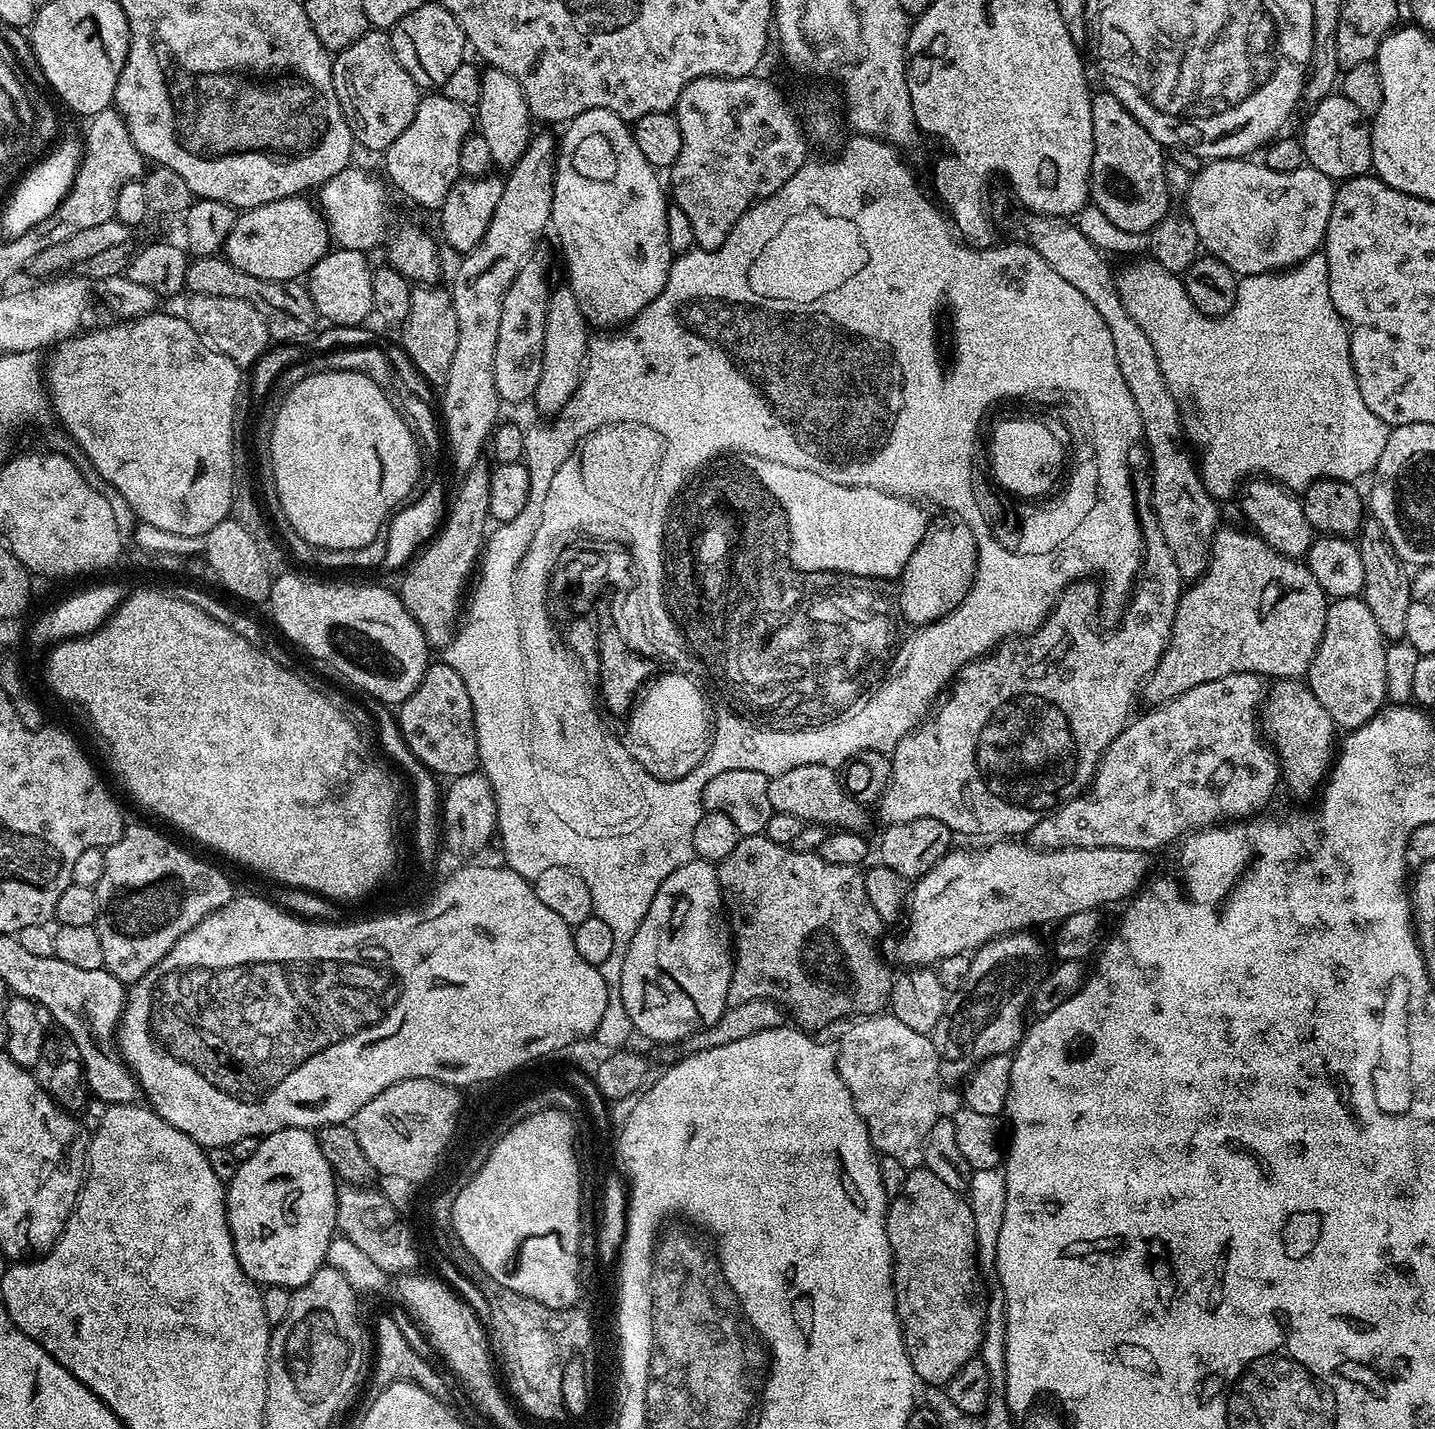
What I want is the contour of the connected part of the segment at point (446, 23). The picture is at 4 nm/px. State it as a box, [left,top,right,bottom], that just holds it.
[390,2,466,89]

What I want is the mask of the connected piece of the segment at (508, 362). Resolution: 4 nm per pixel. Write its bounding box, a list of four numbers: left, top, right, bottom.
[494,259,550,405]

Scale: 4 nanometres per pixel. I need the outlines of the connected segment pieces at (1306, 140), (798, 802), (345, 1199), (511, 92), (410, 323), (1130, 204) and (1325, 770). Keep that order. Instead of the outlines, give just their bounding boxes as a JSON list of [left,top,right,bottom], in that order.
[[1302,94,1372,182],[769,764,868,830],[336,1183,417,1274],[474,67,534,169],[402,286,458,386],[1090,90,1170,233],[1259,678,1338,797]]

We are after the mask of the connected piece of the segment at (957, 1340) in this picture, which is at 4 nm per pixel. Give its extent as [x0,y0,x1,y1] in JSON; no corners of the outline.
[884,1166,990,1386]

